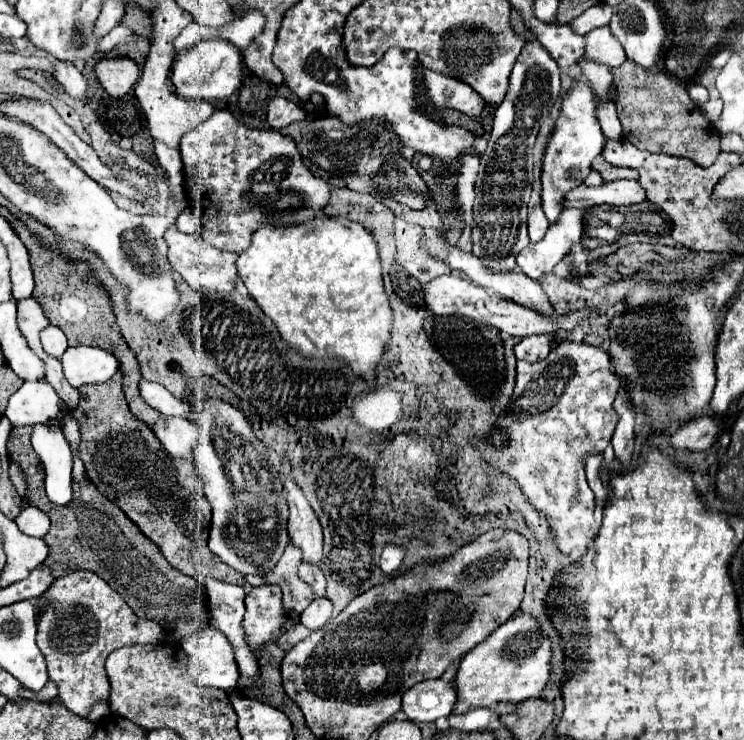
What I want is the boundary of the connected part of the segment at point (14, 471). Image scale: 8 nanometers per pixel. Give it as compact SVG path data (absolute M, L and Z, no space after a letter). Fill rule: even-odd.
M10 464L10 470L8 472L10 472L10 480L12 480L14 488L24 496L24 476L22 476L20 468L16 464Z

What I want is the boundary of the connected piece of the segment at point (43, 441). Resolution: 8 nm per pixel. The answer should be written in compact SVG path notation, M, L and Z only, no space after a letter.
M58 425L33 426L31 444L46 470L46 494L56 504L72 500L72 452Z

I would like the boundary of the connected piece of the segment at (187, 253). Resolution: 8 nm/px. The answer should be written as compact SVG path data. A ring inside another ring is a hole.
M168 228L168 232L164 234L164 240L168 244L168 260L174 266L174 270L196 290L196 292L208 292L208 290L218 290L218 292L226 292L230 294L236 288L236 280L238 280L238 270L236 270L236 252L226 252L226 250L218 250L212 244L204 242L198 234L180 234L172 228Z

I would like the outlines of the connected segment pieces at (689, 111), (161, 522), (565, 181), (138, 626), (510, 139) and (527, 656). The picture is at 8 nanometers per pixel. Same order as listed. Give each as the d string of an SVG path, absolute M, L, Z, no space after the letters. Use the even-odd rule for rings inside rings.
M626 60L618 68L612 68L612 74L614 74L614 86L616 86L616 108L618 108L618 118L622 122L622 128L624 128L622 130L624 140L638 146L640 150L690 158L698 166L710 166L716 160L716 156L720 152L720 136L718 136L714 124L710 124L704 118L702 110L690 100L690 96L682 84L668 78L666 74L644 70L642 66L636 66L630 60Z
M116 374L104 384L82 388L80 402L70 416L80 426L78 450L86 466L88 480L96 484L108 500L120 506L120 510L160 548L174 568L192 578L208 574L216 580L244 586L242 574L236 574L206 546L210 504L204 496L200 476L194 472L192 464L180 460L174 462L154 438L154 432L132 416L122 394L122 376Z
M574 82L574 86L564 94L562 98L562 108L560 114L554 122L554 130L552 136L548 140L544 158L542 158L542 176L540 176L540 184L542 184L542 208L546 218L552 222L558 220L560 212L562 212L562 200L564 194L576 186L580 186L584 182L584 178L590 174L592 170L592 160L596 156L600 156L606 138L602 136L598 118L596 118L596 104L592 98L592 90L590 86L586 86L584 82Z
M68 566L42 598L46 606L38 616L38 648L48 662L48 678L58 686L58 698L82 718L96 700L108 700L104 660L112 650L128 644L160 644L166 638L160 624L136 616L98 574L78 566Z
M526 42L514 70L504 102L494 112L494 124L488 138L488 148L482 154L476 178L472 252L490 266L490 270L514 270L516 254L530 244L526 206L534 182L532 150L540 124L548 118L558 100L558 64L548 56L540 42Z
M514 614L510 616L502 626L498 626L484 642L474 646L474 650L466 652L456 668L456 676L452 680L454 690L456 690L456 704L454 704L454 714L466 714L472 708L492 708L500 702L510 702L518 704L524 702L526 698L538 698L544 686L548 684L550 678L550 642L538 628L536 620L530 614Z

